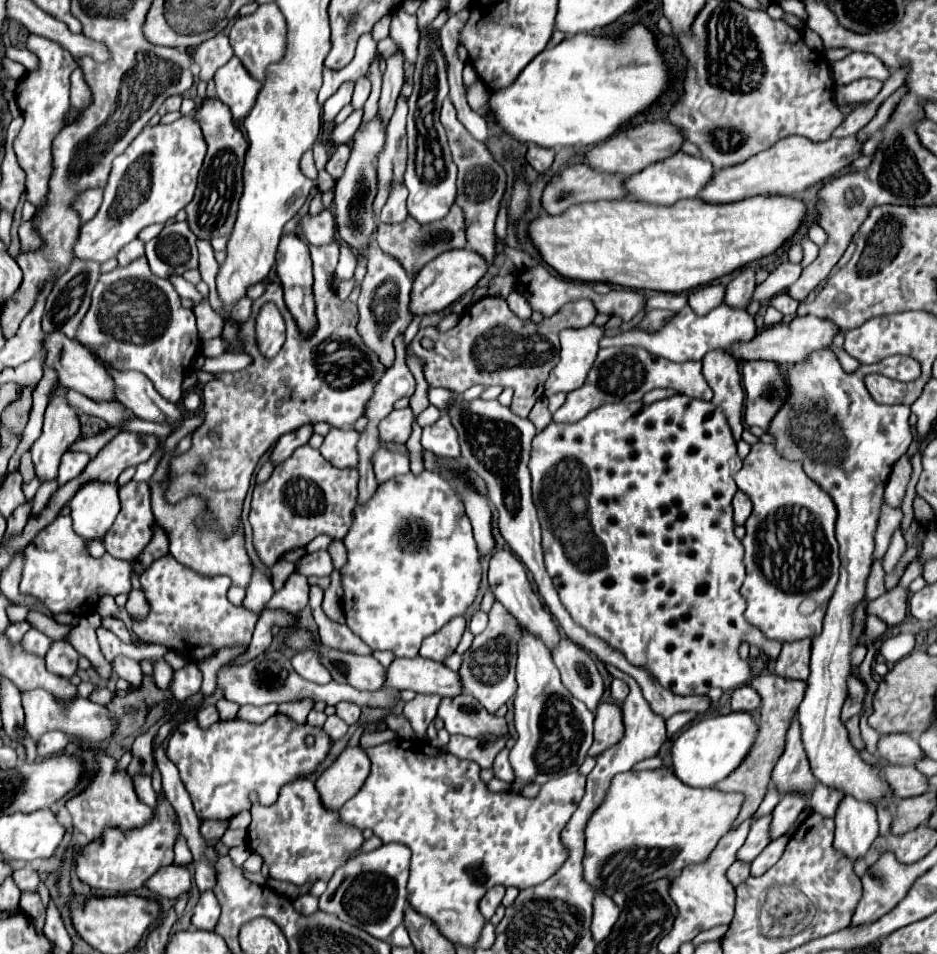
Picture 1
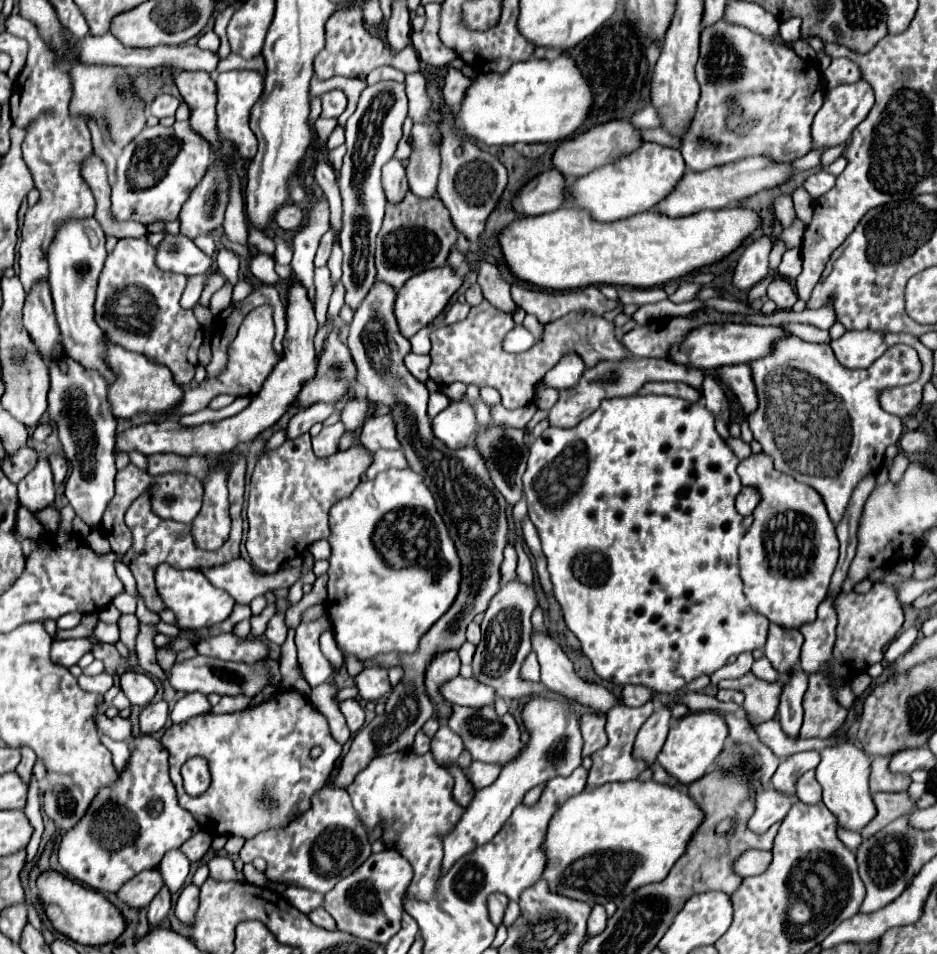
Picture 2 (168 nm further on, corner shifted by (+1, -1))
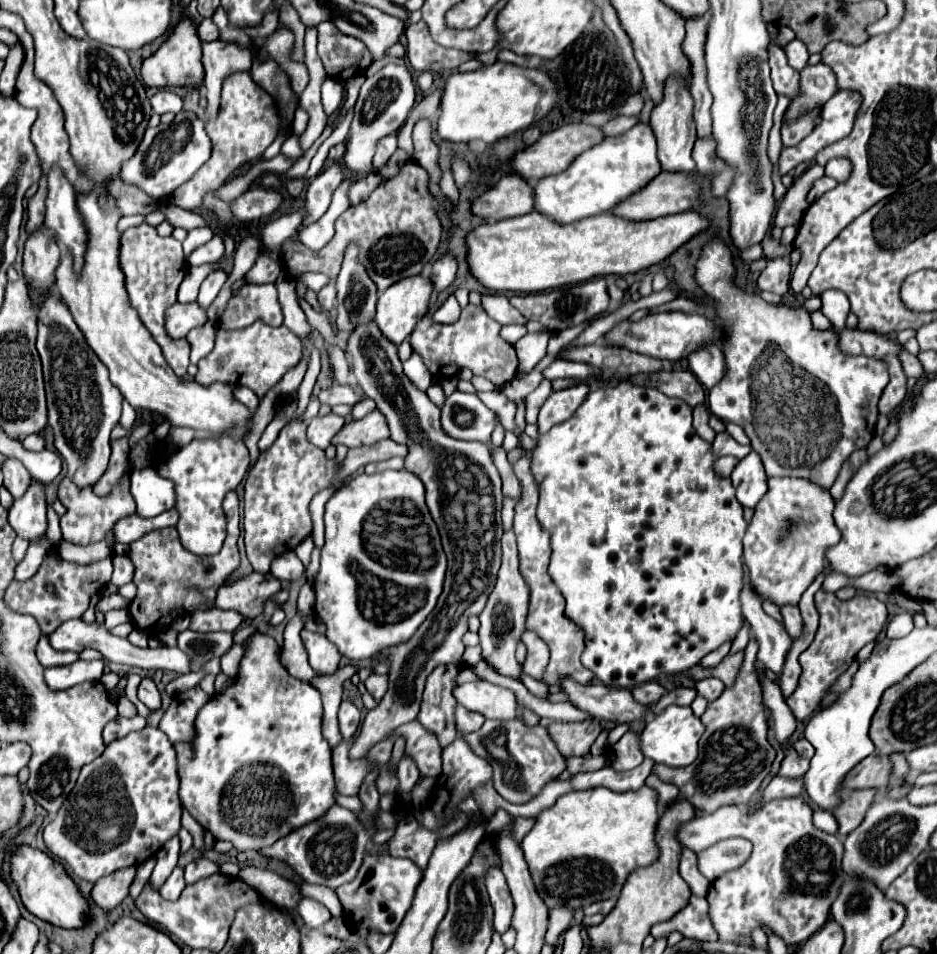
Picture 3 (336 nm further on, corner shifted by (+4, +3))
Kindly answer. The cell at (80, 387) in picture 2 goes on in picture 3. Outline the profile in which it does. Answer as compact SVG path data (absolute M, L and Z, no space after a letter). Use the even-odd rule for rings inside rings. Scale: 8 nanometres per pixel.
M49 294L39 310L37 326L37 352L43 362L49 426L53 428L55 448L67 462L67 478L73 480L79 488L87 488L97 484L99 476L109 464L109 434L119 422L123 396L111 384L107 368L87 346L81 330L73 322L69 308L65 308L59 296Z

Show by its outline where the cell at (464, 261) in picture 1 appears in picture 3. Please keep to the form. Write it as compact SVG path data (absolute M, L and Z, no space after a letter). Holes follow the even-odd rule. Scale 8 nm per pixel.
M423 274L409 276L395 282L377 300L377 316L375 316L377 326L393 344L401 344L413 332L415 324L429 312L431 296L433 296L433 282Z

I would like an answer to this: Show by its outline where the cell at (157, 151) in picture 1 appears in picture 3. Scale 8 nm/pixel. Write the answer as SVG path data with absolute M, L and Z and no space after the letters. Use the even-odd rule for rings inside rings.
M181 110L171 124L159 124L145 130L145 136L133 158L125 160L121 178L123 182L141 188L153 200L165 202L181 184L193 178L193 174L209 160L209 156L211 140L203 128L203 122L193 112Z

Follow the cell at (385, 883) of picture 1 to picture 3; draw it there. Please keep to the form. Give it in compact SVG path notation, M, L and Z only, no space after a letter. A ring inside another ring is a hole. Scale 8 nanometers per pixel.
M367 852L357 876L351 882L341 884L335 894L343 906L343 916L351 932L367 938L369 932L391 934L399 928L401 920L411 908L411 900L419 882L421 870L411 860L395 858L387 852Z

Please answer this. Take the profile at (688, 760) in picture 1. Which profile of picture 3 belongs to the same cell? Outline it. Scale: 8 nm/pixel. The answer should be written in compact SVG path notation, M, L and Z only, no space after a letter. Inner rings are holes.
M669 706L663 710L661 716L649 720L641 732L641 750L643 756L655 760L657 764L665 764L665 766L673 766L673 768L681 768L681 766L689 766L697 760L697 752L699 752L699 738L705 732L705 726L701 722L701 718L697 718L693 714L691 708L683 708L683 706Z

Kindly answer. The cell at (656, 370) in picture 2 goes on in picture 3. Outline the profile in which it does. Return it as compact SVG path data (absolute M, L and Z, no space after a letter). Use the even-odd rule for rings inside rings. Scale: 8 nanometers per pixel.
M587 384L571 386L565 390L559 390L559 392L551 392L551 396L547 398L547 402L543 404L543 408L539 412L539 420L537 420L539 434L545 434L551 426L561 424L563 420L569 420L577 412L579 404L585 402L587 394L589 394Z

